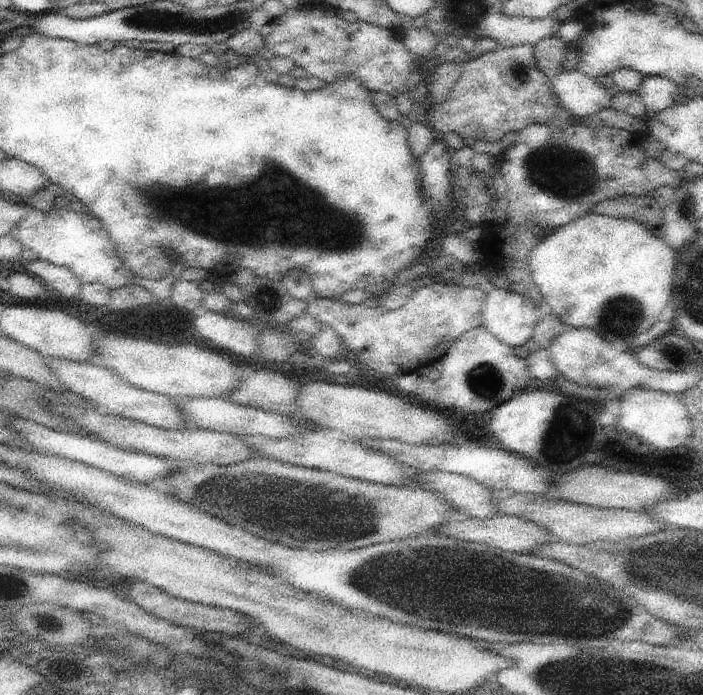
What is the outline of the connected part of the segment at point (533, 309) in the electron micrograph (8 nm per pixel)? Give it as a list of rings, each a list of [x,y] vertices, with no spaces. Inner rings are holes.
[[[495,288],[487,292],[481,306],[481,326],[503,344],[519,348],[533,338],[539,308],[527,296]]]

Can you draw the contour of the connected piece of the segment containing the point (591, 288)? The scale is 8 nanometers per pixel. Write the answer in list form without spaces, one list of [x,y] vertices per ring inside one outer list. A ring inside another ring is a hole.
[[[587,212],[585,216],[553,230],[529,256],[531,278],[543,296],[543,308],[549,308],[563,324],[571,328],[589,328],[607,340],[613,348],[623,350],[633,336],[649,330],[659,318],[669,316],[673,300],[675,252],[663,238],[653,236],[637,220],[609,218]]]

